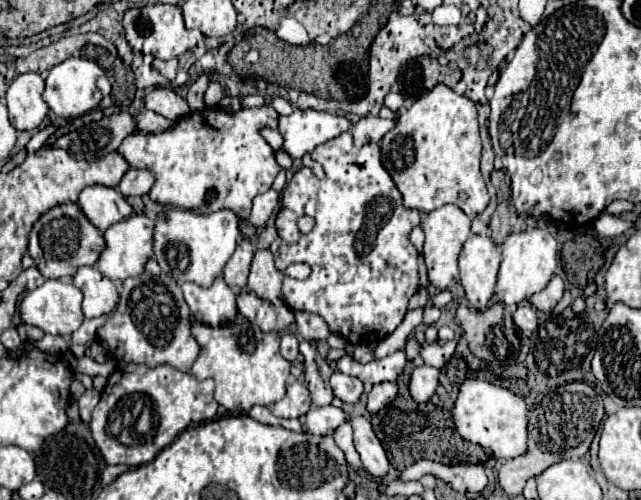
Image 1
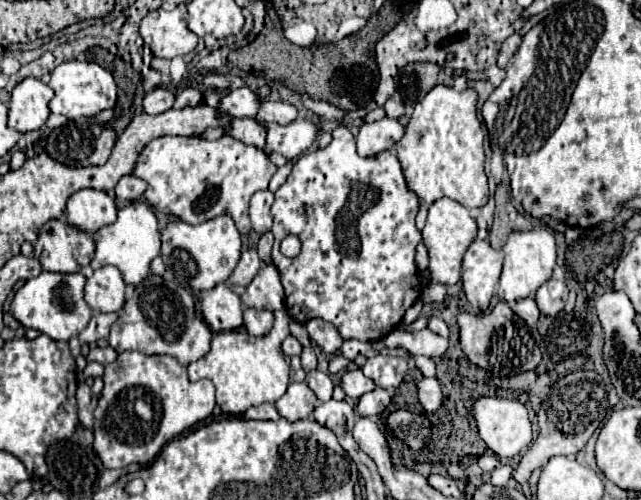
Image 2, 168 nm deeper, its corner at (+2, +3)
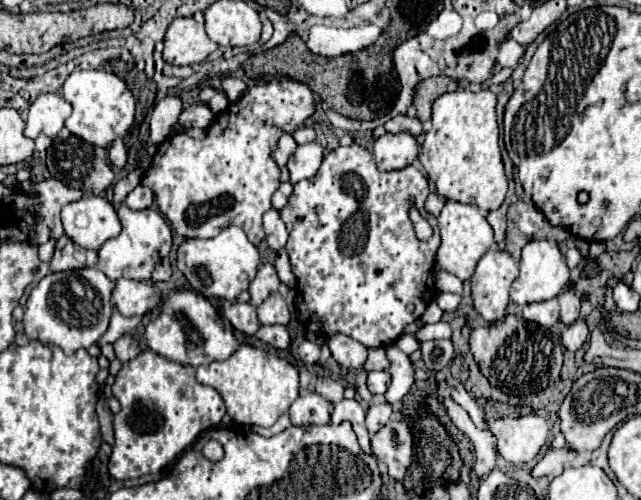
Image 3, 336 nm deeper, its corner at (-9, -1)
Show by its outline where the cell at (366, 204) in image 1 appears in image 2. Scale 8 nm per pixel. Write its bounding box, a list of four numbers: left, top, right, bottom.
[271,126,421,342]

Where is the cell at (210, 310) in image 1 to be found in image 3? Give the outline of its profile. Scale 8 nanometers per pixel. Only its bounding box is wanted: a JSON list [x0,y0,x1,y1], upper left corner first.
[224,302,260,334]

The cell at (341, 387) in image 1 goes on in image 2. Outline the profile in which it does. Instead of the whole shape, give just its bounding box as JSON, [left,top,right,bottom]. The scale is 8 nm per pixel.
[341,370,375,398]

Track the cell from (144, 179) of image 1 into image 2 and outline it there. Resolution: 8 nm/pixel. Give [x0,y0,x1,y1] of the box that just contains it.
[115,174,147,200]

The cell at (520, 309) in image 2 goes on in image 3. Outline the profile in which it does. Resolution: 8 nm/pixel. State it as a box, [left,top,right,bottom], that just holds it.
[524,298,560,328]

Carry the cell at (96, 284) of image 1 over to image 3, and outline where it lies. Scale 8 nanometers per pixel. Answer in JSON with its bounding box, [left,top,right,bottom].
[112,278,162,316]

